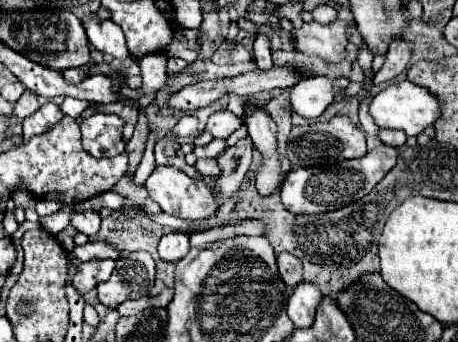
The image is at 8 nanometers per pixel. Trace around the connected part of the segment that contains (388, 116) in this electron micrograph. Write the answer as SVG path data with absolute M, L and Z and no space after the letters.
M408 79L396 81L386 85L370 103L370 113L376 121L378 127L382 129L402 129L406 135L420 135L426 127L434 125L436 119L440 117L440 103L438 97L432 95L426 87L418 87L410 83Z

